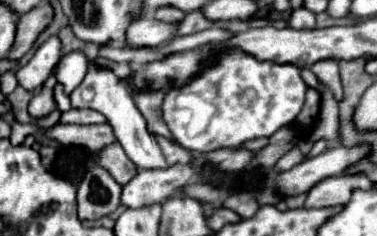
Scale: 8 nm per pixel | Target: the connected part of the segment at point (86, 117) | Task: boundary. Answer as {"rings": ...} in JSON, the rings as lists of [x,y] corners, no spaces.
{"rings":[[[68,110],[62,114],[62,124],[106,124],[106,116],[96,110]]]}

